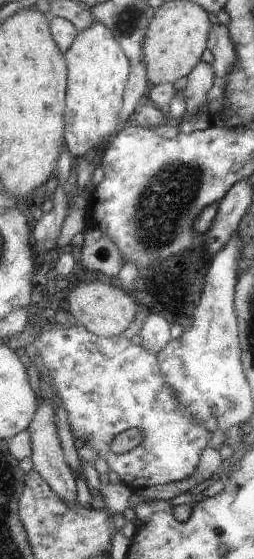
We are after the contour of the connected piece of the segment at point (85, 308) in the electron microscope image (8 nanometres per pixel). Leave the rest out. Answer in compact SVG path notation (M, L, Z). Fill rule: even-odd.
M107 279L86 280L74 287L68 293L70 303L69 315L72 323L84 325L88 331L92 331L98 337L113 338L122 335L132 327L138 315L138 303L130 291L123 288L116 280L107 283Z

